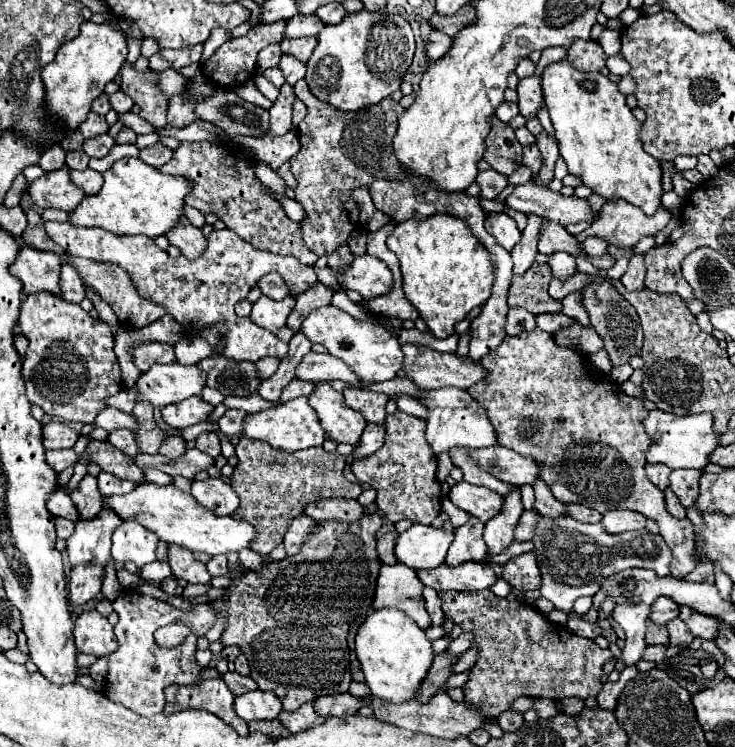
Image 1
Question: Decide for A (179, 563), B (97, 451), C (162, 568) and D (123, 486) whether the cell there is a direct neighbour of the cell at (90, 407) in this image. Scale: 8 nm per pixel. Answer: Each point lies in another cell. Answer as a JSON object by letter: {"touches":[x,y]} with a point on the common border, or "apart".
{"A":"apart","B":"apart","C":"apart","D":"apart"}

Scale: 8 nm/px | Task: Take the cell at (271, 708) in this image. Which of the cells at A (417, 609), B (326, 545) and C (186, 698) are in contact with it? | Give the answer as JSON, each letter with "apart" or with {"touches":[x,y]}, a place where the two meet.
{"A":"apart","B":{"touches":[275,694]},"C":{"touches":[237,713]}}

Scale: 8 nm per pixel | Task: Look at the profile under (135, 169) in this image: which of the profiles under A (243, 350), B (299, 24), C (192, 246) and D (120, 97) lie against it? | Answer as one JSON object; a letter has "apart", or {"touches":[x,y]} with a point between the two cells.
{"A":{"touches":[109,231]},"B":"apart","C":{"touches":[175,225]},"D":"apart"}

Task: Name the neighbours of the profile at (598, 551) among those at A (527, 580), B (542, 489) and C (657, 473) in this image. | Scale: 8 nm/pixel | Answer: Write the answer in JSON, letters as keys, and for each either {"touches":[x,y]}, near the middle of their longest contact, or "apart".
{"A":{"touches":[539,569]},"B":{"touches":[551,516]},"C":"apart"}

